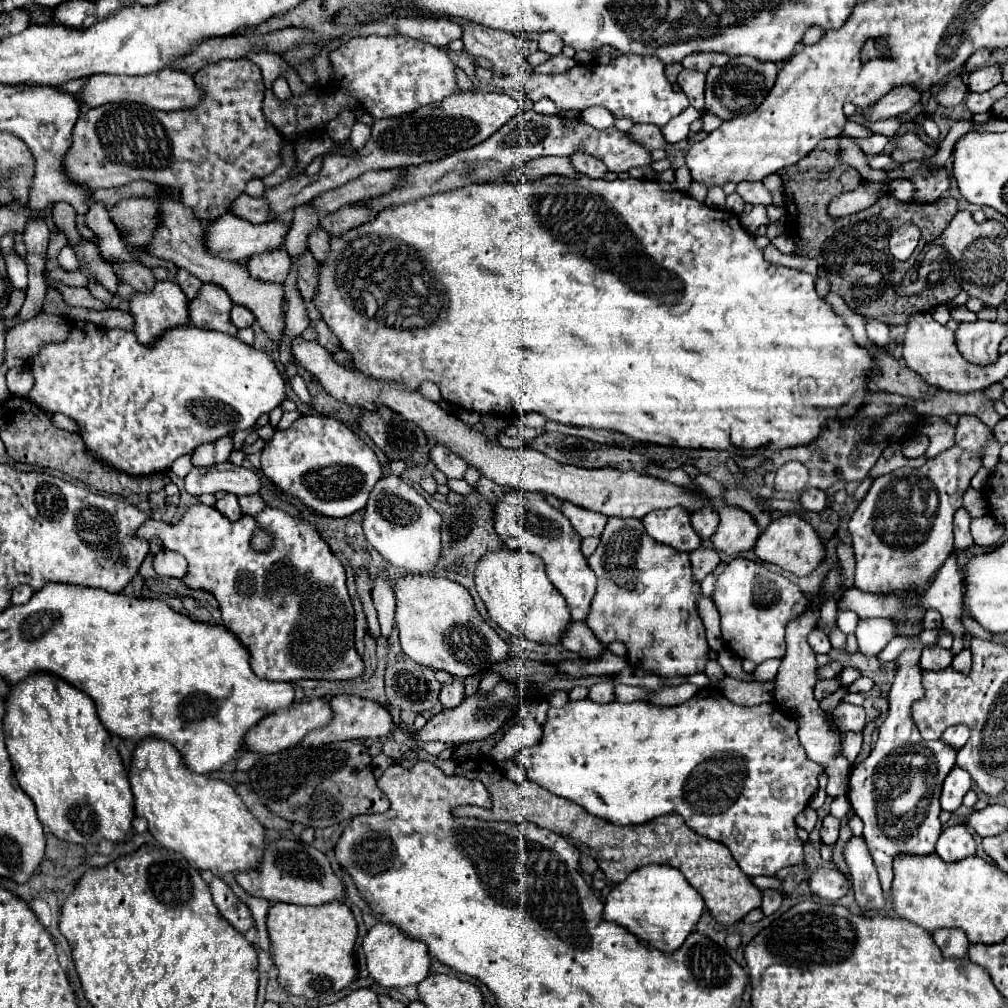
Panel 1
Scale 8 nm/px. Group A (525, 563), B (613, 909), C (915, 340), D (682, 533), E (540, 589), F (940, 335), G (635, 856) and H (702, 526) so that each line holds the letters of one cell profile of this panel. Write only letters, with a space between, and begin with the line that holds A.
A E
B
C F
D
G
H

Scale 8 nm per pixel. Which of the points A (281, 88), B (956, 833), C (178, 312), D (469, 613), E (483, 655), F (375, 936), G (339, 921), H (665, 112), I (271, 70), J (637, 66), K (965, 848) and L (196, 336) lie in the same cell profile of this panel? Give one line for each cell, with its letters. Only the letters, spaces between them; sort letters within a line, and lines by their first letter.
A
B K
C
D E
F
G
H J
I
L

